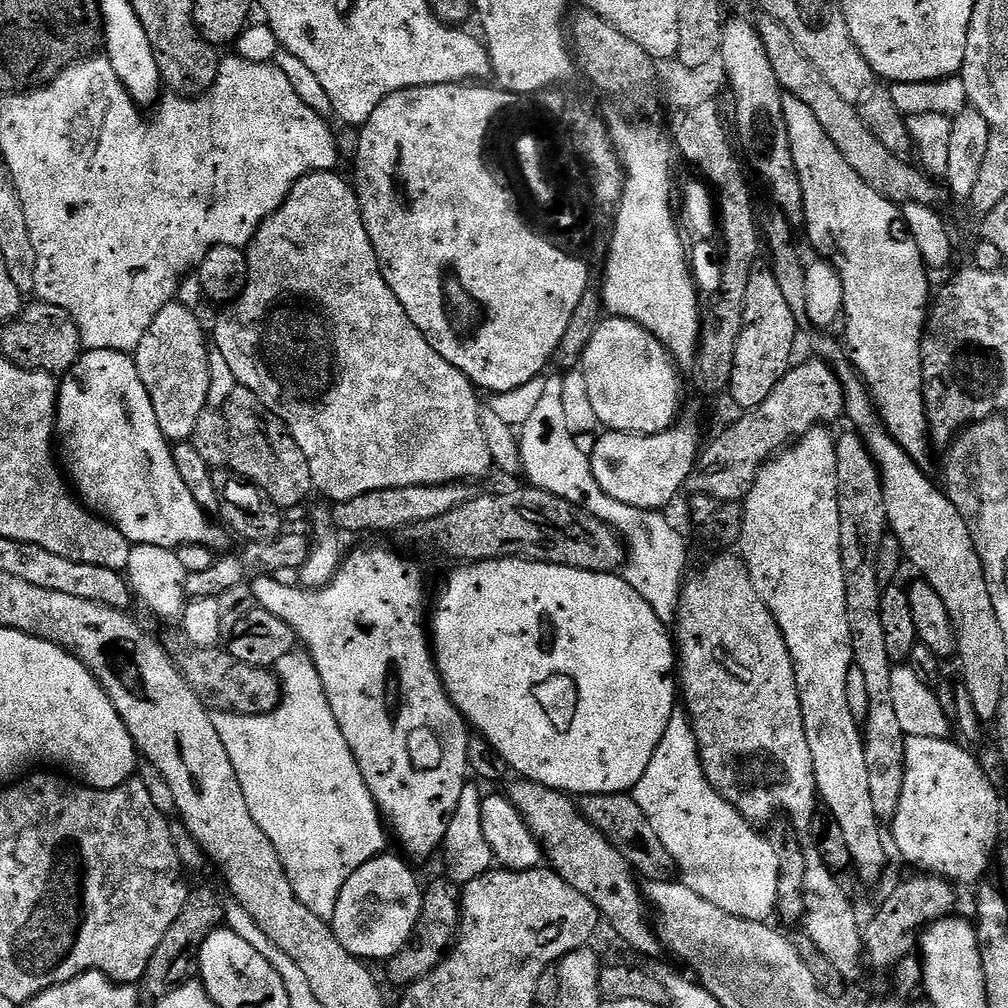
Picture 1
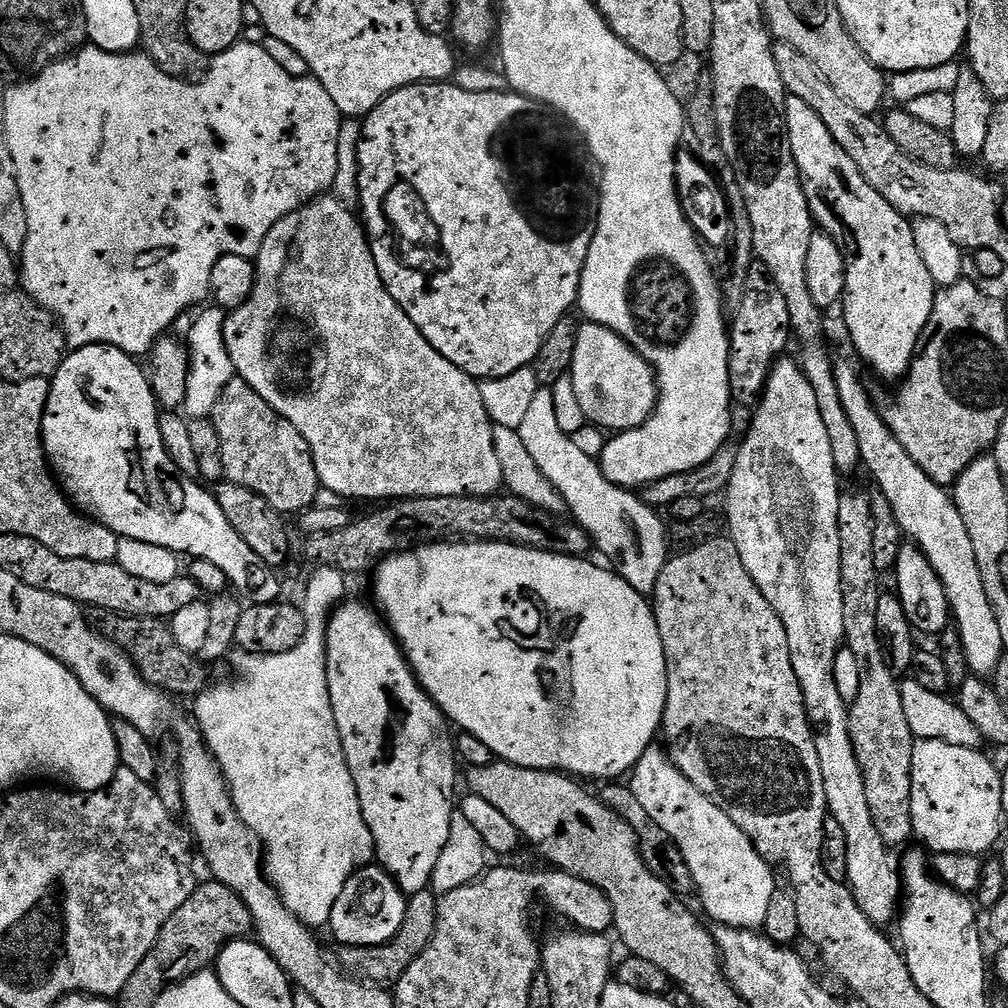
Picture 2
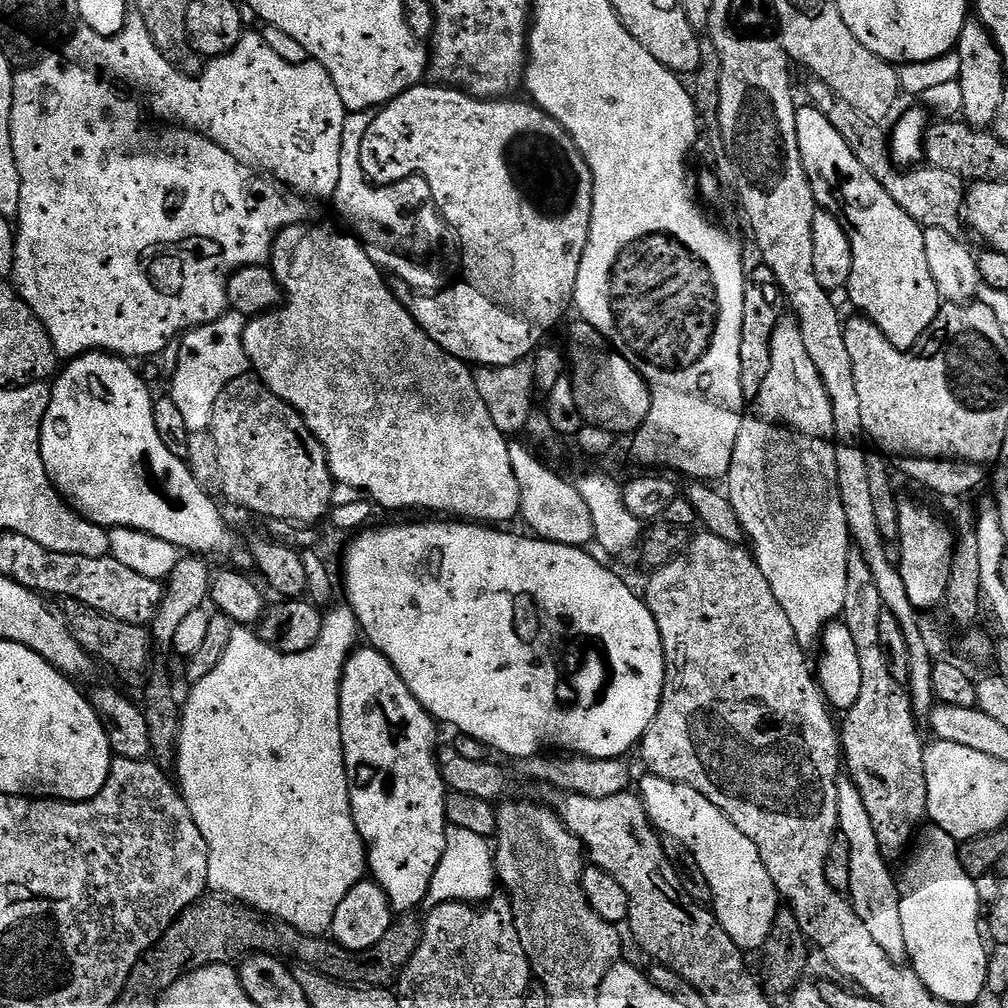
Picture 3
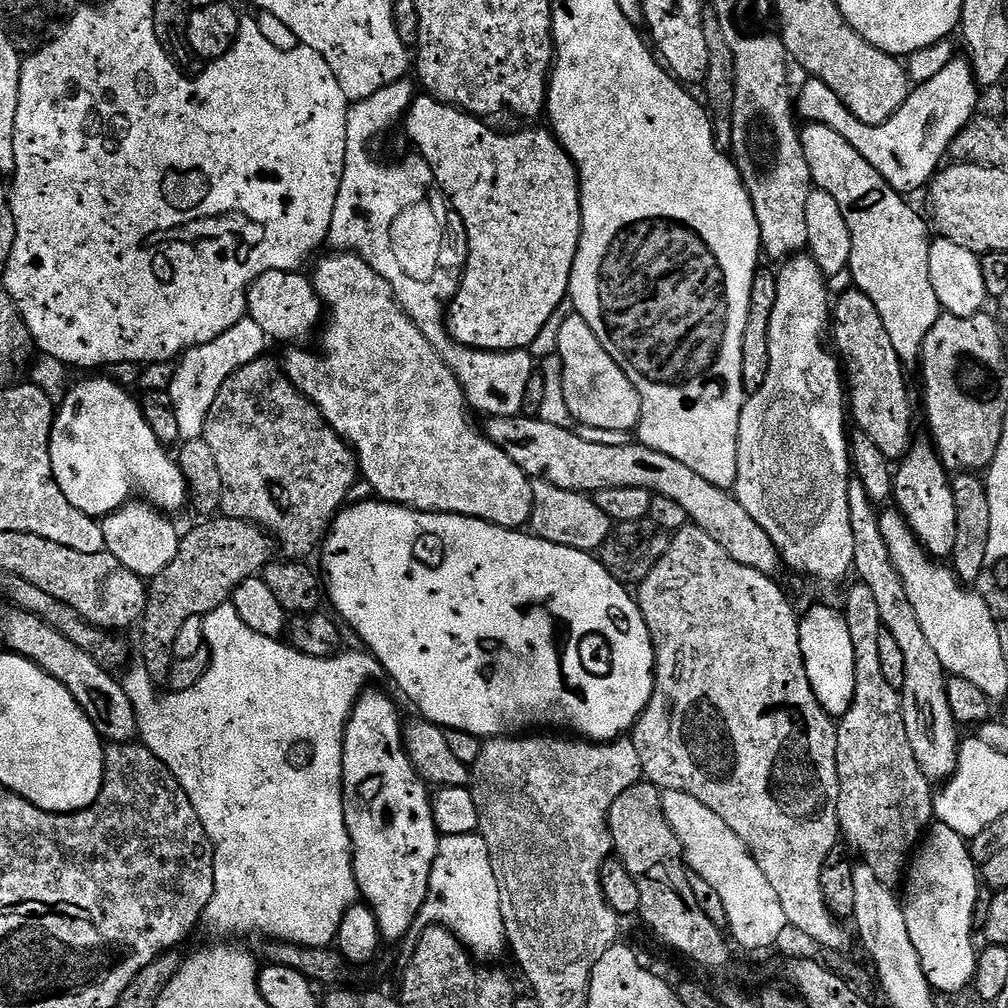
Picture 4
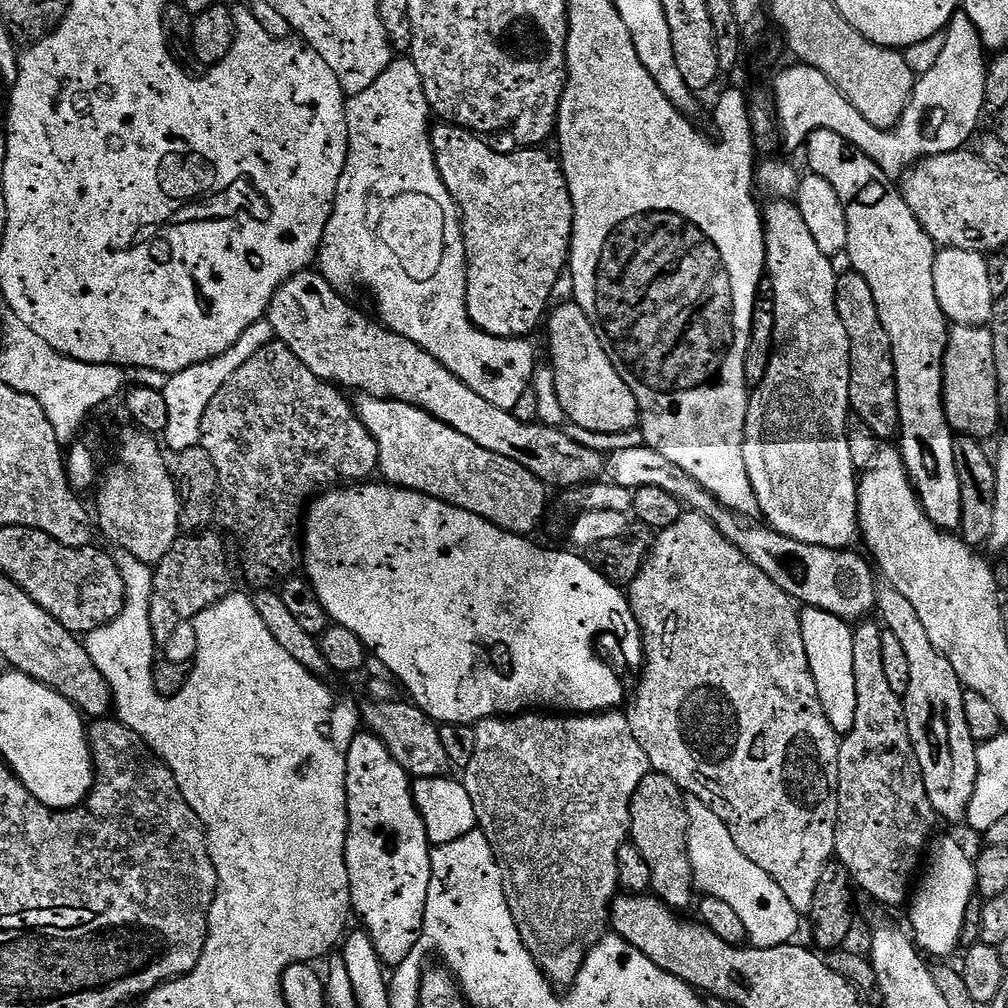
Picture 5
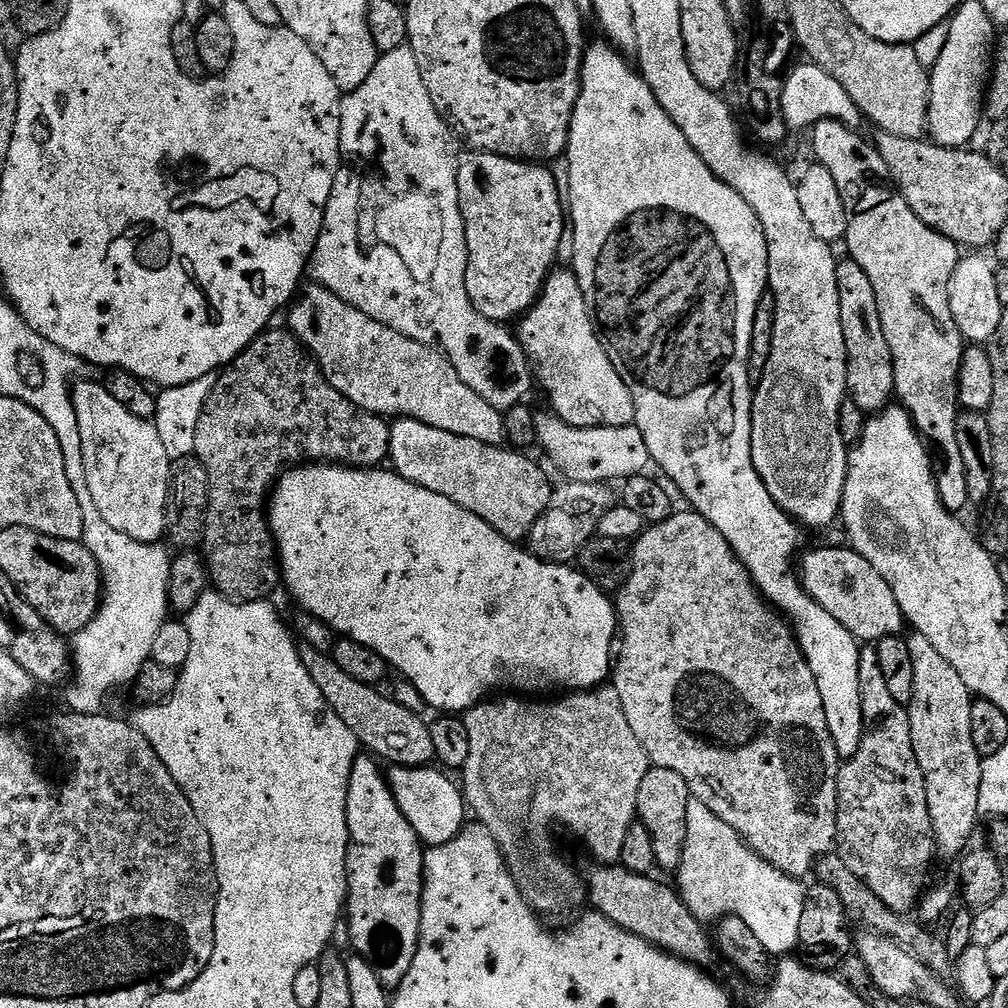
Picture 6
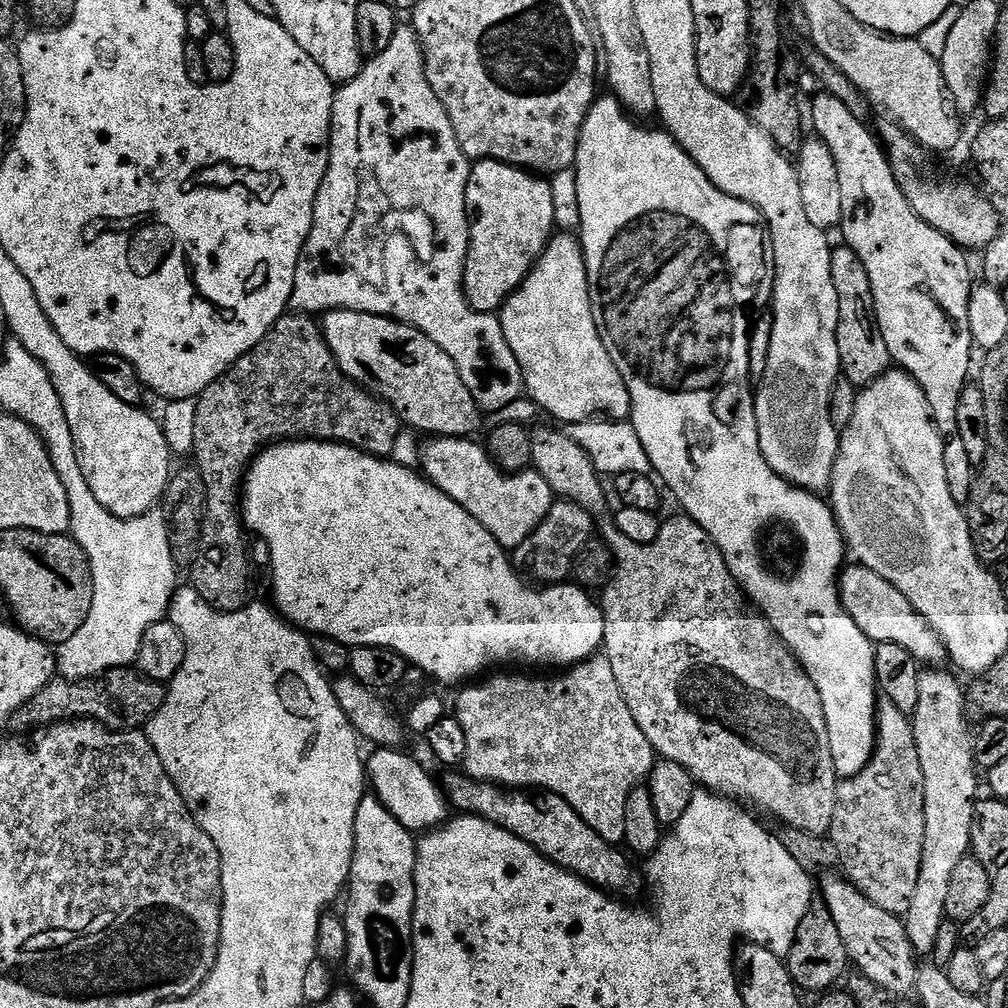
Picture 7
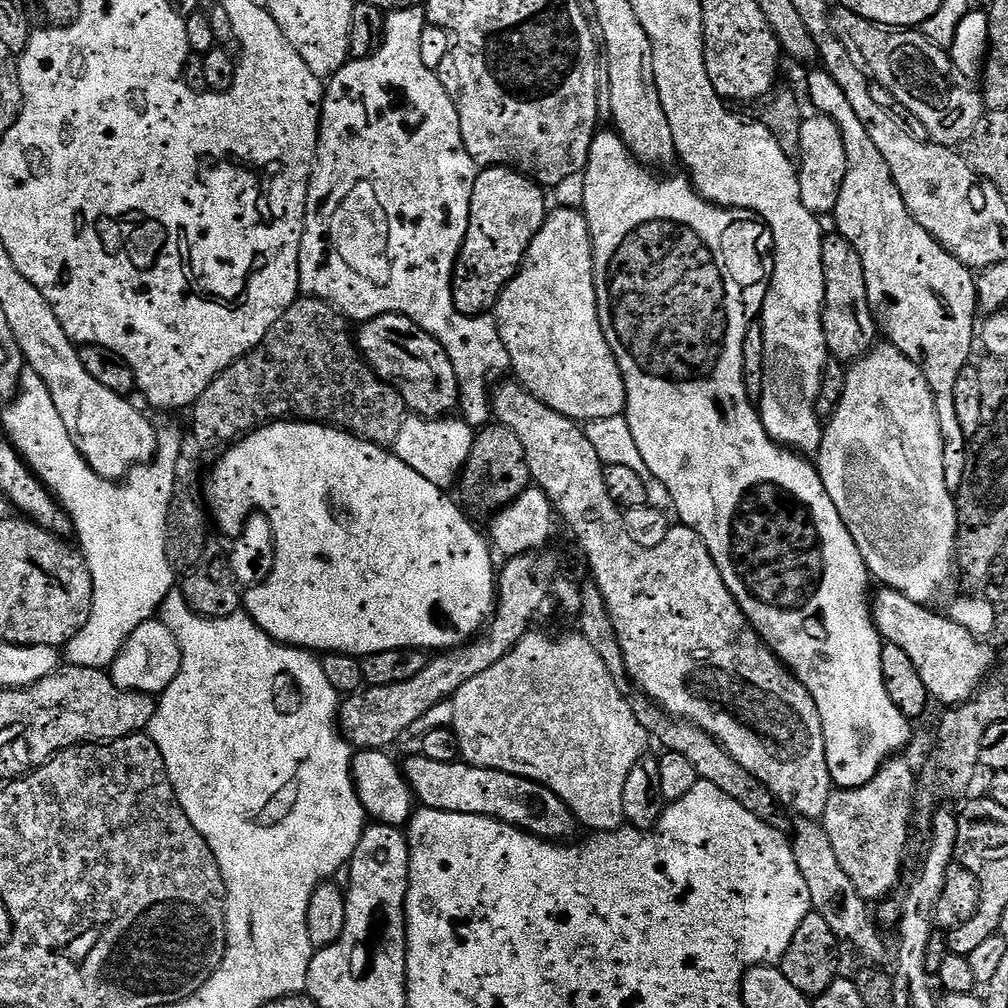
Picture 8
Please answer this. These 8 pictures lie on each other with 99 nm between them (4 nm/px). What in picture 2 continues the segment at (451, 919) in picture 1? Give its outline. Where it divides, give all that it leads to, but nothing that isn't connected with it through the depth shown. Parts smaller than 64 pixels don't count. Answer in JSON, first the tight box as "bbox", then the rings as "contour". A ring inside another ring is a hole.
{"bbox":[334,890,438,989],"contour":[[[431,890],[416,892],[408,900],[408,913],[398,934],[387,944],[378,946],[350,946],[345,944],[337,947],[334,960],[345,977],[358,981],[359,984],[368,984],[371,988],[395,989],[396,983],[410,970],[410,962],[421,956],[427,948],[431,948],[432,939],[438,926],[437,893]]]}

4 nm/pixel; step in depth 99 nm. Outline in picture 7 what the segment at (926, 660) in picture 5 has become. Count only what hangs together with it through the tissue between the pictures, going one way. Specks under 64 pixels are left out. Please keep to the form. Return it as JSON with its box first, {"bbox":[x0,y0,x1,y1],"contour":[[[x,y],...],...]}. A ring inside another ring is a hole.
{"bbox":[902,666,978,958],"contour":[[[932,666],[927,670],[921,671],[920,681],[918,682],[918,706],[915,712],[911,713],[910,719],[912,722],[912,729],[914,730],[914,742],[918,746],[918,758],[922,762],[922,778],[924,779],[924,813],[926,814],[926,838],[922,842],[922,870],[918,874],[918,887],[914,890],[914,898],[910,902],[910,910],[902,917],[904,925],[906,926],[906,934],[912,943],[912,949],[916,952],[917,957],[928,958],[931,957],[934,950],[934,938],[938,938],[938,930],[942,930],[945,922],[946,897],[950,887],[950,877],[953,876],[954,870],[958,867],[958,862],[962,862],[964,856],[969,855],[972,846],[972,822],[976,818],[976,806],[978,803],[978,795],[976,796],[976,775],[978,769],[976,766],[976,754],[974,751],[974,736],[968,727],[970,721],[964,711],[964,693],[965,689],[960,688],[960,684],[948,672],[943,672],[945,669],[940,666]]]}

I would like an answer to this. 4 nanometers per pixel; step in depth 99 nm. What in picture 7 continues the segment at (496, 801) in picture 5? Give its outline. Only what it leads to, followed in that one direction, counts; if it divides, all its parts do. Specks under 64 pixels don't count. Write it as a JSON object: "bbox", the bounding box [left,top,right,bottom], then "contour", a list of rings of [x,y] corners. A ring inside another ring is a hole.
{"bbox":[454,656,652,845],"contour":[[[591,656],[583,664],[571,665],[561,672],[564,672],[561,676],[548,676],[545,680],[540,676],[489,675],[484,678],[489,680],[481,679],[459,689],[454,715],[462,722],[462,730],[466,730],[463,771],[474,780],[487,780],[508,790],[543,790],[558,794],[566,798],[606,842],[623,845],[626,798],[630,798],[632,791],[641,787],[652,773],[652,747],[638,722],[634,722],[634,714],[630,714],[622,690],[618,690],[618,678],[614,678],[607,656]]]}

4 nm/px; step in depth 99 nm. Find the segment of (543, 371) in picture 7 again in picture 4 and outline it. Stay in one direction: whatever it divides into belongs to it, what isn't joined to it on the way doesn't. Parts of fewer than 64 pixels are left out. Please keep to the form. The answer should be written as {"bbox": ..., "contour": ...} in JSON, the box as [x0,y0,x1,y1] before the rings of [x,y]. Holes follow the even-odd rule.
{"bbox":[554,314,640,432],"contour":[[[569,314],[561,322],[560,329],[556,332],[554,352],[559,356],[564,367],[562,370],[562,390],[566,390],[566,406],[570,406],[570,414],[577,425],[585,424],[586,426],[594,426],[598,430],[626,430],[627,432],[632,432],[639,425],[640,399],[638,398],[638,390],[634,390],[630,378],[626,378],[626,374],[622,374],[618,362],[614,362],[614,358],[610,358],[610,354],[606,354],[602,342],[598,342],[594,330],[590,330],[590,326],[581,316]]]}

